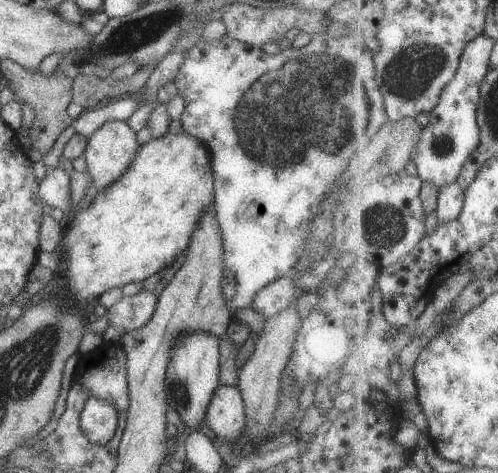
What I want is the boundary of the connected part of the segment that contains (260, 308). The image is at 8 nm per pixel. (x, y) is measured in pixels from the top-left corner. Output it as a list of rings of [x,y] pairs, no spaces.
[[[286,275],[262,286],[253,295],[250,307],[266,319],[283,310],[291,301],[295,301],[294,286]]]

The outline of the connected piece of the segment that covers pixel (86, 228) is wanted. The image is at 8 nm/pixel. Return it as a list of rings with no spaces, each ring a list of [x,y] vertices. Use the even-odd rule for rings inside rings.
[[[183,131],[177,134],[167,132],[163,136],[155,139],[151,138],[146,143],[139,145],[135,151],[135,156],[131,159],[129,166],[127,166],[127,170],[124,170],[123,174],[119,175],[119,178],[116,178],[110,185],[107,185],[106,188],[99,189],[88,206],[82,209],[75,208],[71,212],[72,218],[70,221],[67,221],[68,229],[65,232],[65,236],[62,236],[61,239],[63,248],[65,248],[65,251],[61,253],[65,256],[67,262],[65,280],[69,294],[75,298],[76,302],[89,302],[93,300],[93,298],[97,298],[97,296],[99,297],[103,293],[106,293],[109,289],[122,289],[129,283],[141,283],[145,278],[155,274],[155,272],[162,268],[169,267],[175,256],[187,248],[198,216],[207,206],[207,203],[212,202],[213,181],[210,156],[208,155],[206,146]]]

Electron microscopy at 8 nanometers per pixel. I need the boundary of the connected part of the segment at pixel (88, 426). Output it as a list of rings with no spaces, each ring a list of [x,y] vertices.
[[[89,397],[80,412],[79,426],[91,443],[103,445],[115,432],[116,410],[105,401]]]

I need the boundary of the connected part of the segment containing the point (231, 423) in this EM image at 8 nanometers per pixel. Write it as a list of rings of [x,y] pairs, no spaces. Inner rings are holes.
[[[218,384],[211,395],[204,423],[211,432],[228,444],[235,444],[244,430],[244,402],[235,385]]]

